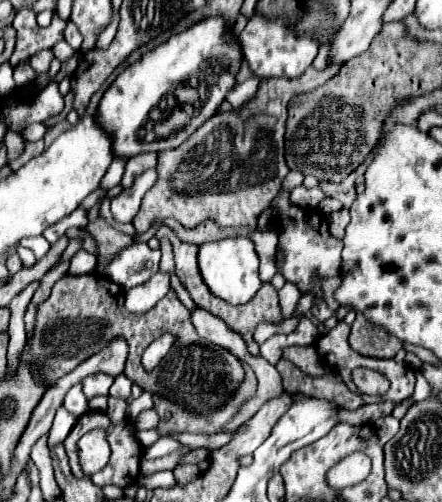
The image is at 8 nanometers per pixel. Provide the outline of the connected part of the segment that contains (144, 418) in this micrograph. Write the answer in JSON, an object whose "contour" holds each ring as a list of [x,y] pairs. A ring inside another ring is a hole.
{"contour":[[[154,409],[142,411],[135,420],[135,427],[140,430],[156,429],[159,416]]]}

